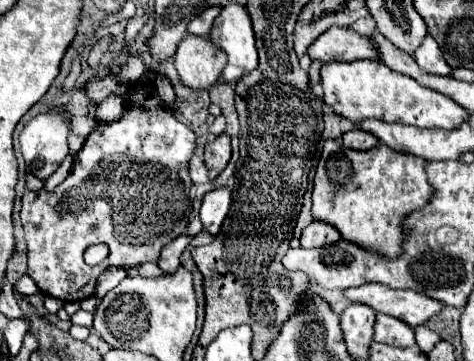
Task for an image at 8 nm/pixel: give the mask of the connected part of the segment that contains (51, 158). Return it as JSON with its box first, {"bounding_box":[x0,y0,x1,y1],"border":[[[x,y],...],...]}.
{"bounding_box":[20,113,70,181],"border":[[[40,113],[32,117],[20,133],[26,171],[46,181],[70,153],[70,119],[60,113]]]}

